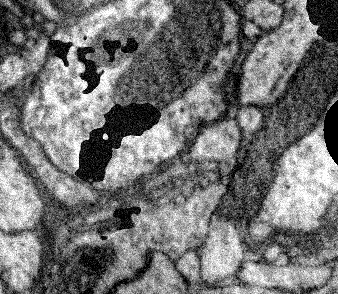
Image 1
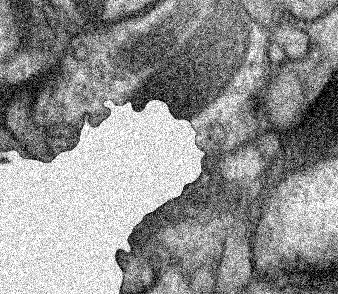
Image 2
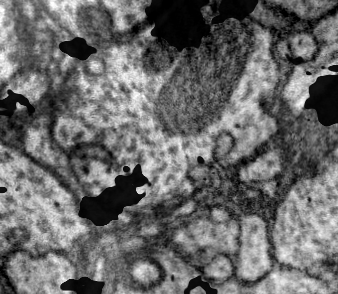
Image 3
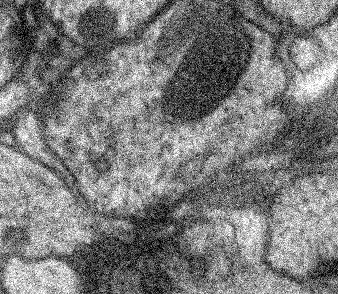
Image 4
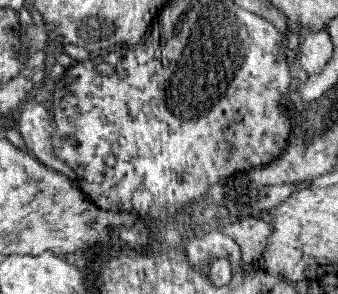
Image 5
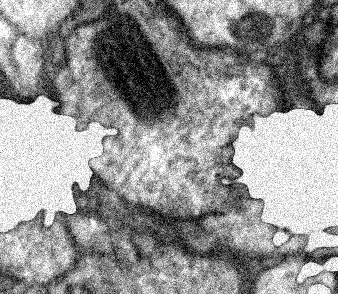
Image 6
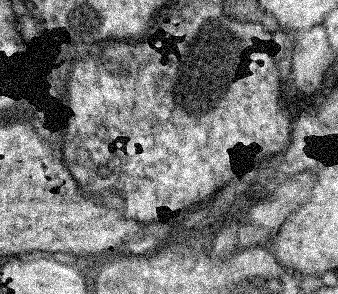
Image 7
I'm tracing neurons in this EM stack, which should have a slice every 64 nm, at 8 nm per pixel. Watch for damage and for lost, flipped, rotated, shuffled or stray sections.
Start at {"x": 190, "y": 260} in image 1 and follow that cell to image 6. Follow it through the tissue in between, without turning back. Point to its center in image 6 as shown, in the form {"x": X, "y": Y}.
{"x": 125, "y": 255}

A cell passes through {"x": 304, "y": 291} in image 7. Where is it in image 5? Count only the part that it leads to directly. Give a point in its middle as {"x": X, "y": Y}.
{"x": 308, "y": 289}

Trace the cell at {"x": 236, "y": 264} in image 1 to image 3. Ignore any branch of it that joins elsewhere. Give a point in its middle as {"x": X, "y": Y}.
{"x": 255, "y": 262}

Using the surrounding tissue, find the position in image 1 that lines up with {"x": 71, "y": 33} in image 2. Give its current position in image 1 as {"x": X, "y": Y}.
{"x": 49, "y": 32}

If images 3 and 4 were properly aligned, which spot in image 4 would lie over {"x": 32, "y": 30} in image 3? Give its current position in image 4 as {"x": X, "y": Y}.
{"x": 33, "y": 41}

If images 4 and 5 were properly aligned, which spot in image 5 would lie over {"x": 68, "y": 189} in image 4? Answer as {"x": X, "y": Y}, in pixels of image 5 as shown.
{"x": 70, "y": 191}

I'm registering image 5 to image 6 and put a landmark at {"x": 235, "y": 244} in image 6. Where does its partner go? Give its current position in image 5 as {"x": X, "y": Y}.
{"x": 108, "y": 242}

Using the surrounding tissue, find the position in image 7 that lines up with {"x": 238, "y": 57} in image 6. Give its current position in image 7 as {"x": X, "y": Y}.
{"x": 99, "y": 49}

